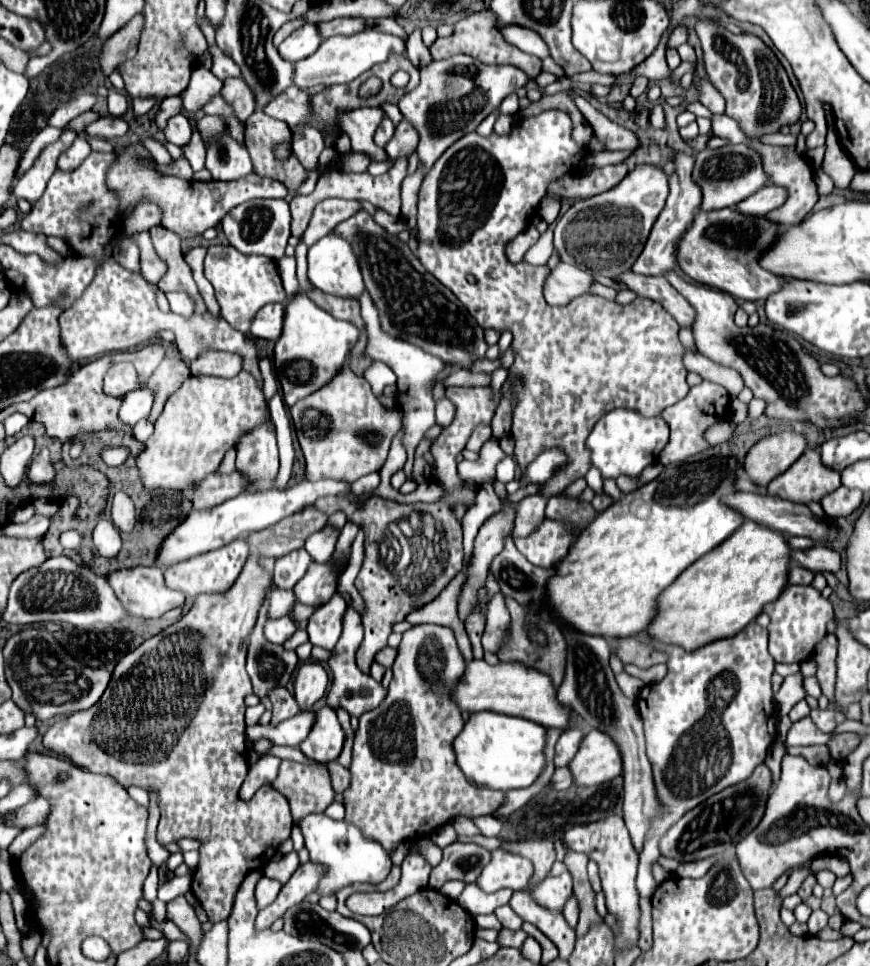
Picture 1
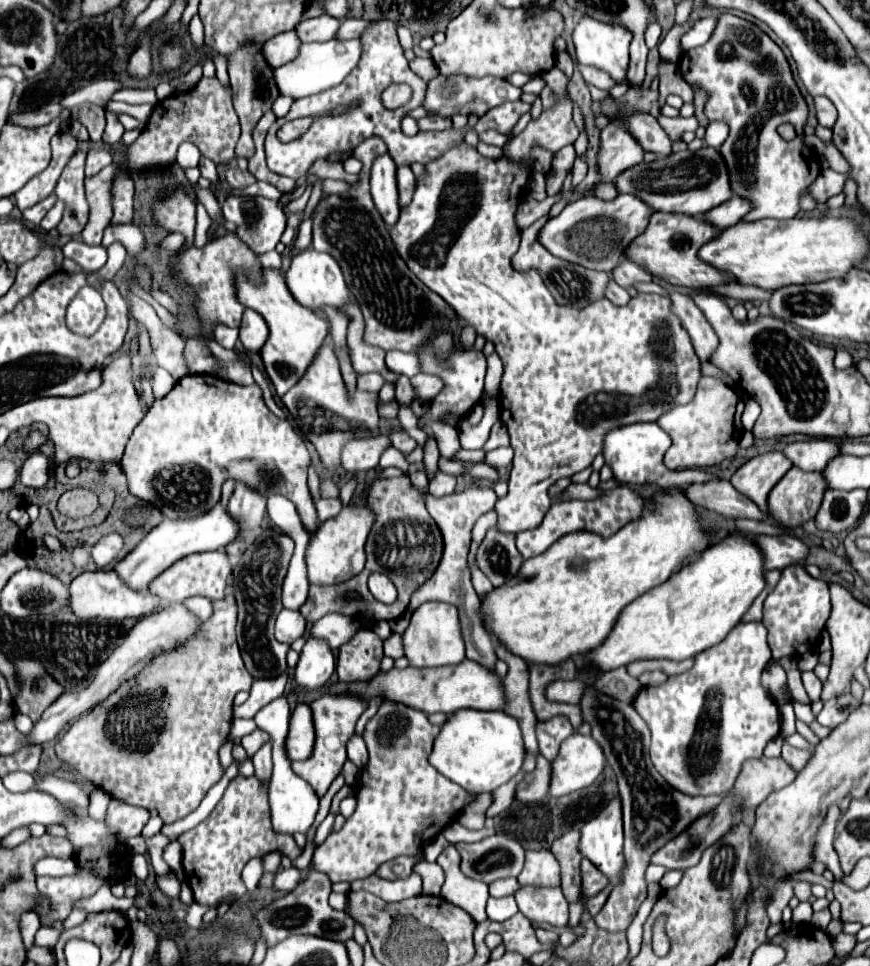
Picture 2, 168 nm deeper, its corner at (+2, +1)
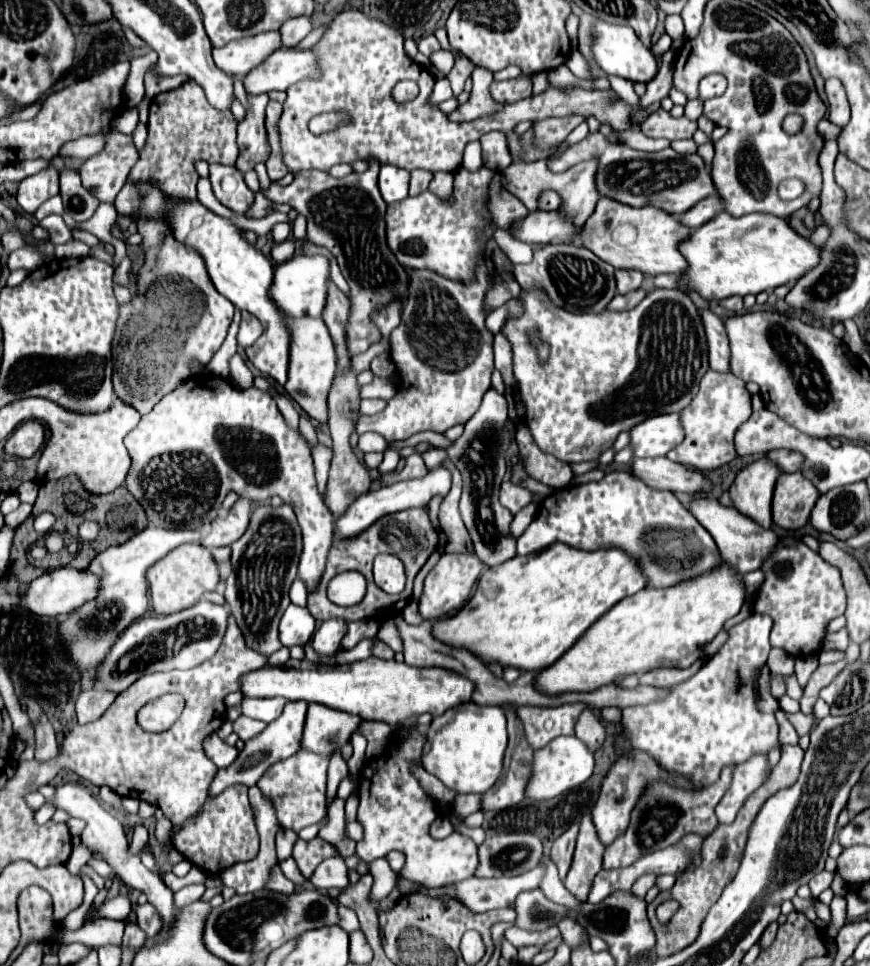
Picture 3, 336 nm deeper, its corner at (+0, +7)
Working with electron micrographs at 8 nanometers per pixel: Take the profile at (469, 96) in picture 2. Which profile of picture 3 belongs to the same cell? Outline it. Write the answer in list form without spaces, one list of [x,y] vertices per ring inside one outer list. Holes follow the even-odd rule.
[[[520,74],[518,78],[504,80],[504,82],[494,80],[490,86],[492,98],[496,102],[502,102],[502,104],[512,104],[512,102],[518,102],[522,98],[528,98],[530,90],[532,90],[532,78],[526,74]]]

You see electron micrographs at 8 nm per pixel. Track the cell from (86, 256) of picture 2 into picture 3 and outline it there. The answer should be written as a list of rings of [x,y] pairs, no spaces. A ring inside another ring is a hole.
[[[46,216],[44,220],[40,220],[40,226],[48,230],[52,244],[66,244],[70,240],[70,230],[60,216]]]

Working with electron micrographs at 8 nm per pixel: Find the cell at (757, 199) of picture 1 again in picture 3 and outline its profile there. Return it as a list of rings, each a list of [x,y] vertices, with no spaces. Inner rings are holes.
[[[710,194],[708,198],[702,198],[698,204],[694,204],[692,210],[686,210],[682,216],[680,216],[680,222],[684,226],[688,226],[690,230],[696,230],[700,228],[702,224],[706,224],[710,218],[714,218],[714,214],[722,212],[724,206],[722,206],[722,200],[716,196],[716,194]]]

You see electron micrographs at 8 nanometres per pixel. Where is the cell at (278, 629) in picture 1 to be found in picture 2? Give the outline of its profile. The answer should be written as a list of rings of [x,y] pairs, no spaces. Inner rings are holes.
[[[282,610],[276,618],[276,640],[284,644],[292,644],[296,638],[304,636],[306,620],[296,610]]]

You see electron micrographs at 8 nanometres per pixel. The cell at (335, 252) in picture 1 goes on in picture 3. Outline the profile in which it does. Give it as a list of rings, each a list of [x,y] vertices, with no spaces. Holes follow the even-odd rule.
[[[296,254],[290,260],[276,266],[274,282],[270,286],[270,300],[274,302],[274,306],[278,306],[280,312],[286,314],[286,318],[302,318],[302,316],[318,318],[326,304],[328,278],[330,278],[328,260],[324,256]]]

